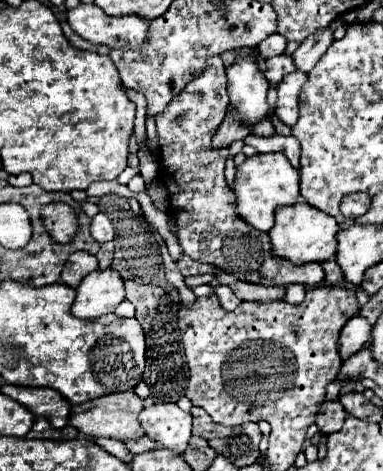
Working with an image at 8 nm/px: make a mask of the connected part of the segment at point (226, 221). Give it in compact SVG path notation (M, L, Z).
M220 56L210 58L206 70L168 104L166 112L156 116L156 130L160 136L160 164L164 170L162 180L166 182L170 194L170 210L176 212L182 252L198 262L214 264L216 268L244 282L264 286L286 286L292 282L318 286L324 282L320 262L296 266L286 258L276 258L272 254L268 234L250 228L236 214L236 196L224 180L224 162L228 152L212 150L210 142L212 134L222 124L228 106L224 72L226 70Z

